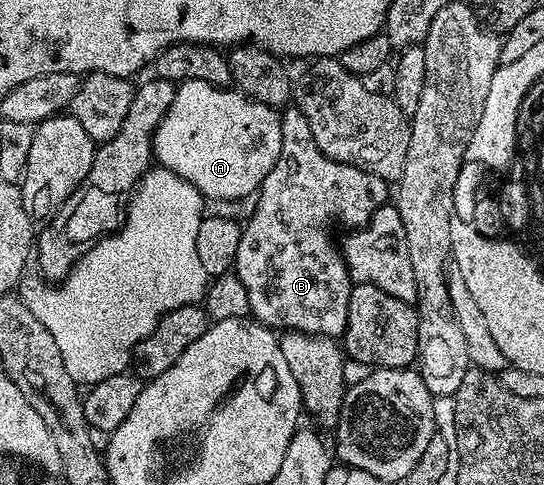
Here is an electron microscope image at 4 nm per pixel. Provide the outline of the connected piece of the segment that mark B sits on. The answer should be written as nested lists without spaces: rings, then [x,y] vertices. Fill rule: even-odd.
[[[285,108],[280,111],[280,115],[283,140],[279,148],[279,160],[275,160],[275,168],[271,168],[271,172],[267,172],[261,189],[255,195],[257,203],[253,206],[253,215],[247,220],[244,219],[241,239],[239,240],[239,252],[235,263],[235,273],[239,276],[239,280],[243,280],[243,288],[247,288],[250,315],[260,322],[262,326],[268,326],[277,332],[298,330],[304,334],[318,334],[324,338],[340,339],[347,328],[347,308],[349,307],[351,292],[355,283],[349,277],[349,269],[345,263],[344,253],[339,249],[338,243],[337,246],[333,243],[333,238],[329,235],[329,229],[336,222],[342,222],[345,228],[366,226],[369,223],[369,218],[373,215],[373,211],[378,210],[379,207],[386,205],[390,201],[391,186],[385,179],[369,174],[365,170],[360,170],[357,166],[348,166],[342,162],[332,162],[319,148],[319,144],[315,144],[315,136],[311,136],[311,124],[307,124],[307,116],[303,116],[303,112],[299,112],[295,108]]]

